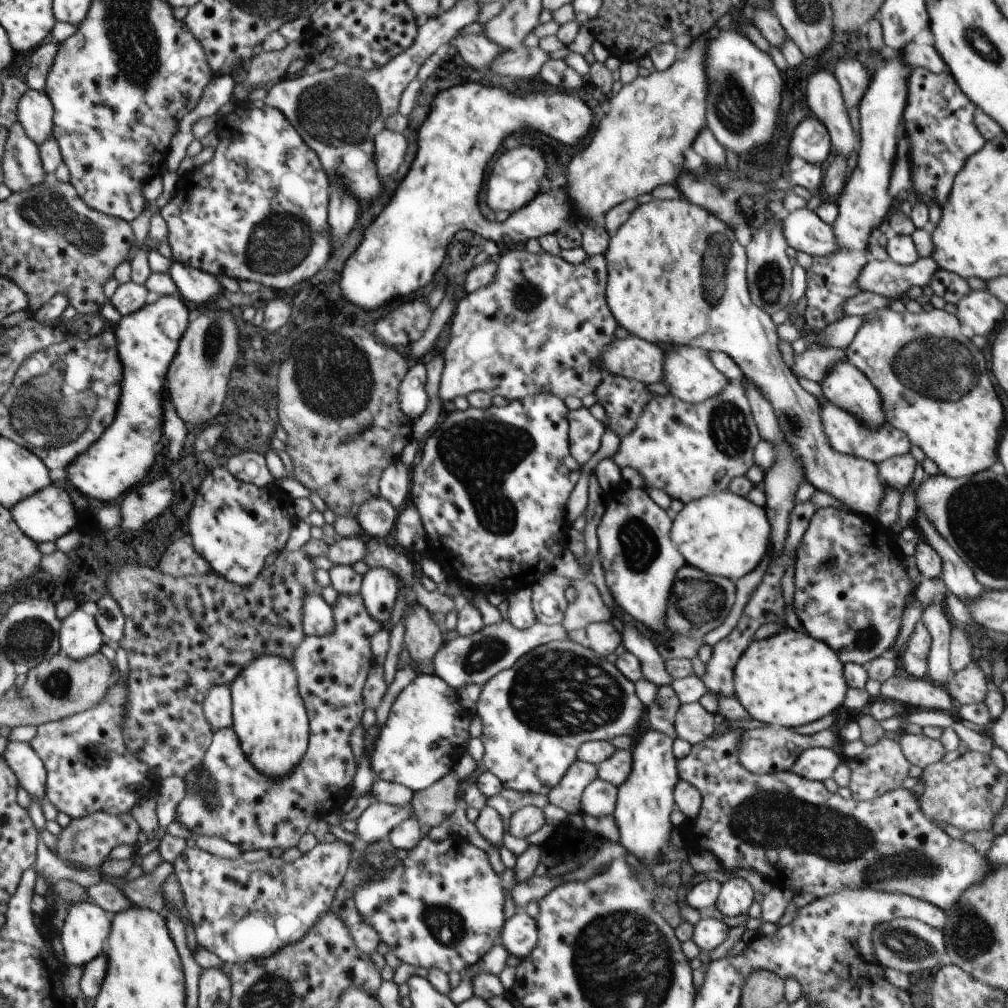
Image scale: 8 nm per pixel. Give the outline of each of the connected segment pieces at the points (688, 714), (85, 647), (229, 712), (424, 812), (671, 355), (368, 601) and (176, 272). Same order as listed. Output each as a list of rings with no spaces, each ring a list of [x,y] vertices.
[[[699,702],[680,705],[675,716],[677,738],[688,741],[691,745],[702,742],[714,734],[715,714],[710,714]]]
[[[81,606],[76,608],[68,618],[63,618],[60,627],[60,654],[68,656],[70,660],[84,660],[104,645],[102,634],[95,617],[86,614]]]
[[[214,686],[208,690],[202,708],[206,720],[215,731],[232,726],[233,704],[229,686]]]
[[[450,771],[432,786],[413,792],[411,802],[416,819],[430,828],[448,820],[457,807],[459,782],[454,772]]]
[[[667,346],[664,350],[664,380],[661,381],[676,398],[690,404],[700,404],[718,396],[728,384],[728,378],[712,364],[706,350],[691,346]]]
[[[370,568],[362,577],[360,595],[370,616],[386,625],[396,606],[398,577],[387,568]]]
[[[180,262],[172,263],[168,270],[180,295],[194,307],[206,302],[220,301],[223,287],[214,275],[184,266]]]

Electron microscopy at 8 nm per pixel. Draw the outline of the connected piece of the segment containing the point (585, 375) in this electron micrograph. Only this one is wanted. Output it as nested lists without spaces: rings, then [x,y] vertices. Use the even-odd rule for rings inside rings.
[[[513,246],[506,254],[498,255],[495,258],[497,270],[495,278],[488,285],[475,290],[472,294],[468,293],[455,308],[454,316],[451,318],[450,340],[446,346],[443,359],[444,368],[441,374],[439,394],[440,402],[453,401],[454,399],[464,398],[467,394],[476,391],[488,392],[491,396],[502,396],[509,401],[524,399],[529,395],[539,394],[555,394],[563,401],[568,396],[575,396],[583,399],[585,396],[594,393],[596,387],[602,382],[605,377],[604,364],[596,364],[596,360],[600,358],[600,354],[604,354],[604,348],[608,344],[612,344],[615,337],[615,330],[619,324],[614,318],[610,308],[608,308],[606,300],[606,284],[608,284],[608,268],[604,254],[588,256],[584,262],[580,264],[570,264],[566,262],[560,255],[552,256],[548,252],[538,252],[532,254],[527,252],[523,246]]]

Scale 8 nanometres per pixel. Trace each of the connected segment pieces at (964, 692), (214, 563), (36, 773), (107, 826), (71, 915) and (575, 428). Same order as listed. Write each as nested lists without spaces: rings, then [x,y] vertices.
[[[968,664],[964,670],[950,675],[944,686],[957,705],[971,705],[985,702],[990,683],[984,671],[976,664]]]
[[[223,465],[209,473],[198,488],[188,516],[188,538],[195,546],[196,552],[212,566],[214,573],[234,584],[250,586],[265,567],[266,558],[285,549],[297,521],[292,506],[293,503],[280,502],[276,496],[272,496],[269,487],[258,488],[256,485],[240,481]]]
[[[10,741],[3,755],[31,800],[42,802],[46,792],[47,772],[34,748],[28,742]]]
[[[98,811],[91,815],[72,819],[68,826],[62,828],[62,831],[56,836],[56,855],[64,862],[73,863],[76,868],[86,868],[87,866],[100,866],[110,850],[114,846],[136,846],[138,847],[137,836],[139,832],[139,824],[135,817],[128,814],[108,814],[108,812]]]
[[[95,902],[74,903],[64,919],[64,926],[57,932],[64,951],[64,960],[68,962],[68,966],[78,966],[83,969],[86,964],[106,952],[108,939],[111,938],[110,921],[106,910]]]
[[[584,405],[576,410],[569,410],[570,454],[580,467],[600,448],[604,429],[602,421],[597,420]]]

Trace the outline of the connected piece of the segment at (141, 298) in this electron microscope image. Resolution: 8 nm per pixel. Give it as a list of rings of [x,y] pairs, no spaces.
[[[129,281],[118,286],[110,300],[122,316],[128,316],[144,305],[158,300],[158,297],[158,294],[150,292],[146,286]]]

